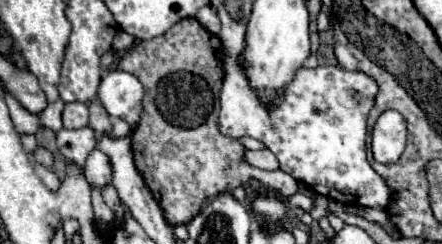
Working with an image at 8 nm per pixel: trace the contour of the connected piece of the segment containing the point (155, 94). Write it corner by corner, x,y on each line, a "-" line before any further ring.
185,18
173,24
165,34
155,36
145,42
137,42
131,50
127,50
119,62
119,70
131,72
137,76
145,88
143,96
143,114
137,122
131,146
133,158
139,174
145,184
153,192
165,220
169,226
189,224
201,210
203,202
211,196
217,196
225,190
233,190
249,180
259,180
263,186
283,194
285,198
299,192
299,182
285,172
267,172
245,162
245,146
231,136
223,136
219,132
217,116
219,116
219,90
223,84
223,44
219,36
205,30
195,18

